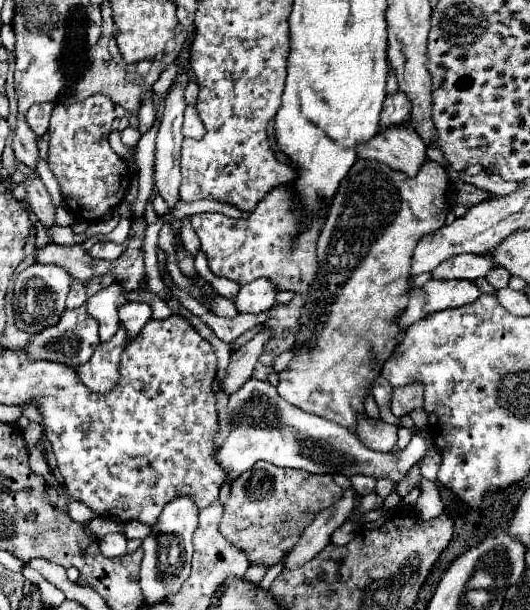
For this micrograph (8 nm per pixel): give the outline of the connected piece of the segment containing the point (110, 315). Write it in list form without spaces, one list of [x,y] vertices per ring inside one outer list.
[[[113,282],[111,286],[99,290],[87,300],[87,312],[99,322],[99,336],[103,342],[113,338],[119,326],[117,302],[125,296],[127,296],[127,290],[119,282]]]

